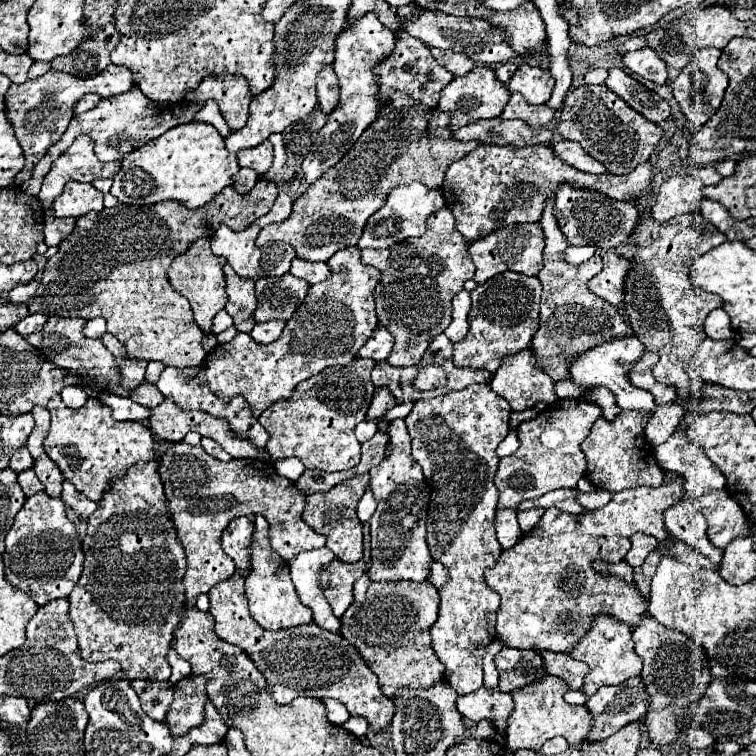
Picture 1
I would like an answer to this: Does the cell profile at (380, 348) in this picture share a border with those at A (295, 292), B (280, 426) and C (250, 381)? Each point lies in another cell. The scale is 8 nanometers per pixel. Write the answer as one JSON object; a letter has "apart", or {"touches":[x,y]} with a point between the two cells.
{"A":"apart","B":{"touches":[367,357]},"C":{"touches":[366,341]}}

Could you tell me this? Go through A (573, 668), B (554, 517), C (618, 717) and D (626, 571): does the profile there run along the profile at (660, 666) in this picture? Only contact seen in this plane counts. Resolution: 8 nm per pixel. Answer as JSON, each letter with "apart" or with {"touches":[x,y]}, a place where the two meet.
{"A":"apart","B":{"touches":[640,621]},"C":{"touches":[645,696]},"D":"apart"}

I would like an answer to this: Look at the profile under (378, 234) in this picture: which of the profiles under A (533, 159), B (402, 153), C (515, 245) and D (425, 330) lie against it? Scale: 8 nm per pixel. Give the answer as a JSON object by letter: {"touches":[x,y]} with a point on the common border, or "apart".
{"A":{"touches":[443,197]},"B":{"touches":[387,196]},"C":"apart","D":{"touches":[407,238]}}

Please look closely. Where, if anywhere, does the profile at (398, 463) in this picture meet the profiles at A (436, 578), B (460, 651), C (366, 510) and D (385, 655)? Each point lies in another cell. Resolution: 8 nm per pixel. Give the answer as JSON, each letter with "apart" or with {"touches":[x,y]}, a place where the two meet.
{"A":{"touches":[428,569]},"B":{"touches":[427,485]},"C":{"touches":[376,502]},"D":{"touches":[393,580]}}

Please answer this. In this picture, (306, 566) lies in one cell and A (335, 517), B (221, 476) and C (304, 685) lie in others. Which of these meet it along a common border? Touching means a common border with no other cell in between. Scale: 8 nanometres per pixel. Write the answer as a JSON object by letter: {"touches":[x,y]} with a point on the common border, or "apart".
{"A":{"touches":[331,550]},"B":{"touches":[307,550]},"C":{"touches":[325,628]}}

